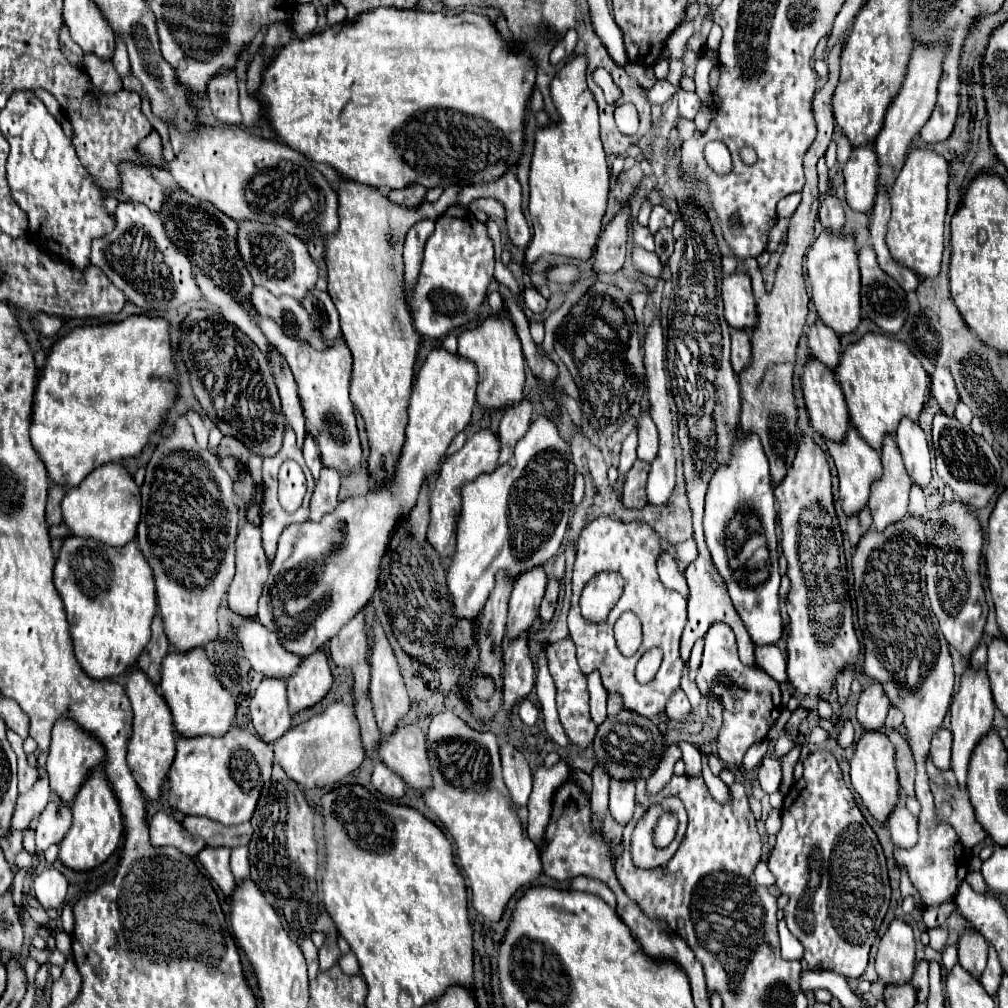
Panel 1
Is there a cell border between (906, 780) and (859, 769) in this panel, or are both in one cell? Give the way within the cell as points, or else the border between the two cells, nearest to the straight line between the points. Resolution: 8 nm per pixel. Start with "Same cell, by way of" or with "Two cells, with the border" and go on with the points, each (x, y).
Two cells, with the border (887, 733), (887, 737), (890, 739), (895, 750), (898, 782), (903, 794)

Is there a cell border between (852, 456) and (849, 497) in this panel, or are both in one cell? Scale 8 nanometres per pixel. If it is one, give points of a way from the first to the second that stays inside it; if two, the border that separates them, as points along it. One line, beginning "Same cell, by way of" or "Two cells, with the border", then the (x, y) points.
Same cell, by way of (847, 484)

